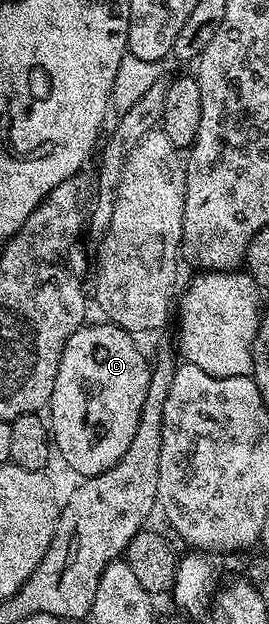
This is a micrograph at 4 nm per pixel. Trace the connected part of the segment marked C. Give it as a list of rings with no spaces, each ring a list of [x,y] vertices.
[[[100,320],[97,326],[85,324],[79,330],[74,331],[70,340],[66,340],[66,348],[62,352],[62,360],[58,364],[58,376],[54,380],[54,392],[46,407],[47,417],[50,419],[50,437],[54,443],[54,450],[57,455],[64,457],[64,462],[73,470],[74,473],[80,474],[81,479],[94,477],[96,474],[106,472],[118,464],[126,454],[126,448],[130,448],[130,440],[138,428],[138,416],[142,416],[142,400],[146,400],[146,388],[150,384],[150,372],[152,366],[144,359],[142,351],[136,347],[137,339],[121,326],[113,326],[107,320]]]

